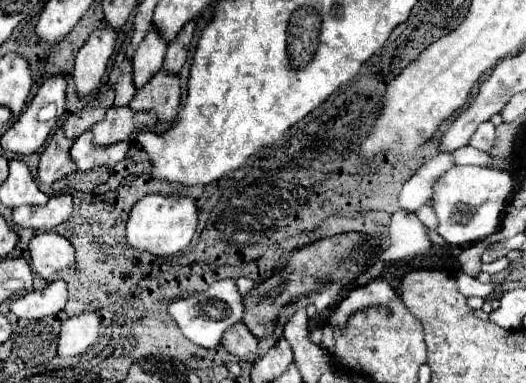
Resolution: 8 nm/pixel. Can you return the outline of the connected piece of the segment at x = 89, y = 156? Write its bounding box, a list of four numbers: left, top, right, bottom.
[69,132,129,172]

